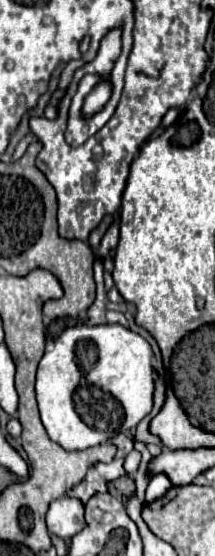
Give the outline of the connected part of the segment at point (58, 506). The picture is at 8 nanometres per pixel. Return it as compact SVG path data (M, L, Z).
M63 496L59 500L53 500L47 512L49 532L65 540L73 538L73 534L81 532L87 526L83 512L85 512L85 504L79 498Z

